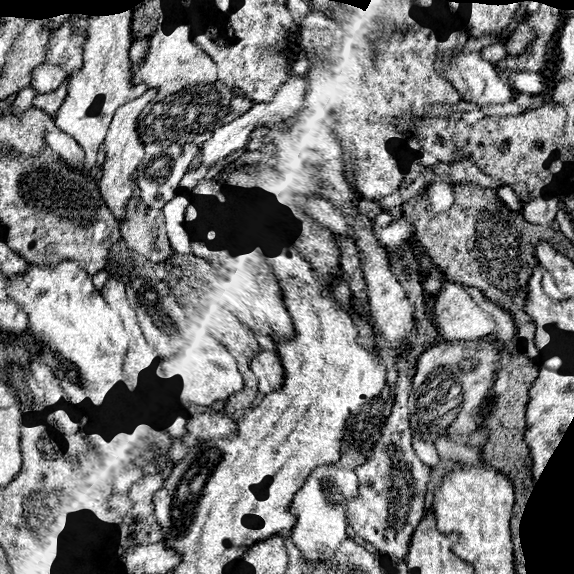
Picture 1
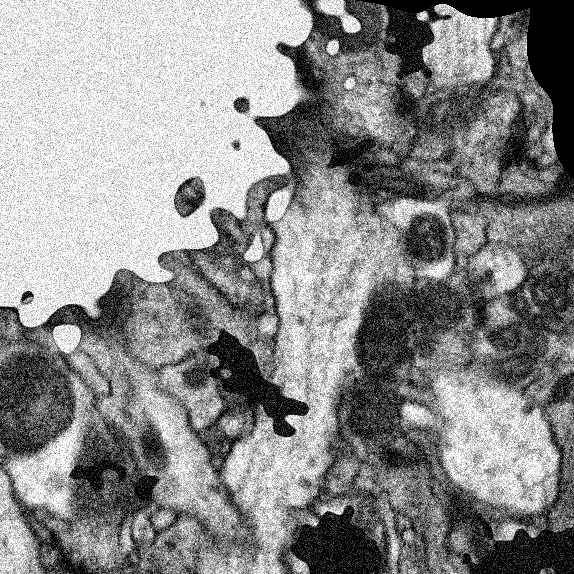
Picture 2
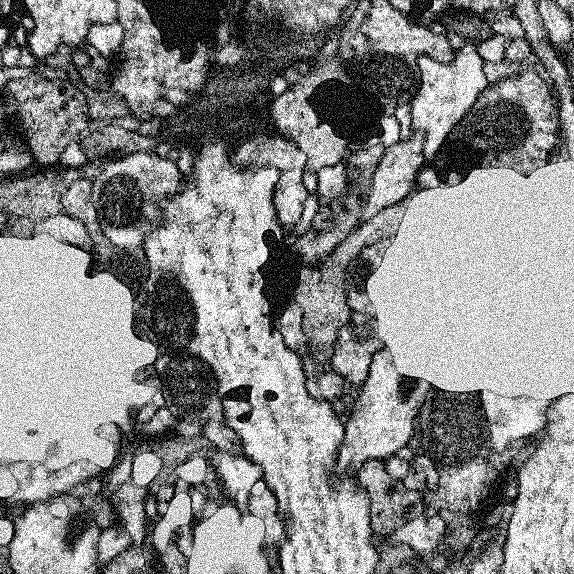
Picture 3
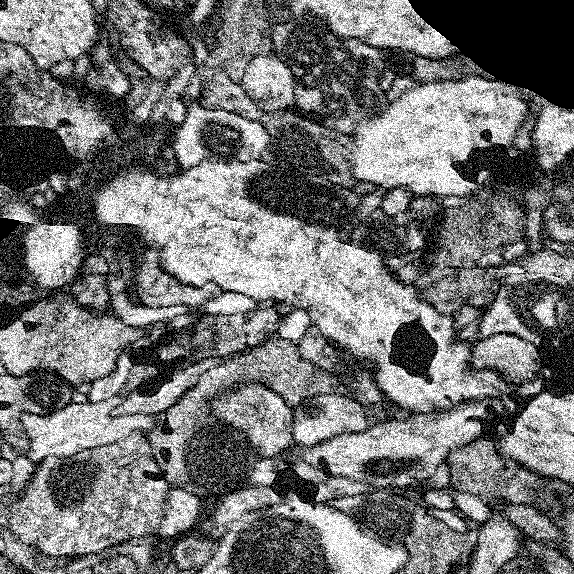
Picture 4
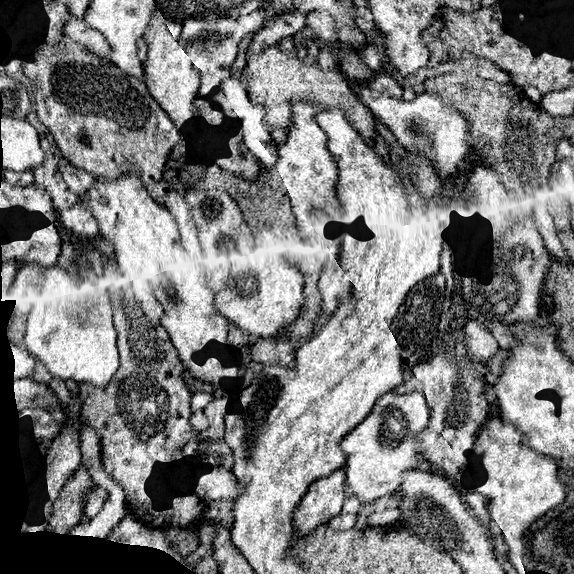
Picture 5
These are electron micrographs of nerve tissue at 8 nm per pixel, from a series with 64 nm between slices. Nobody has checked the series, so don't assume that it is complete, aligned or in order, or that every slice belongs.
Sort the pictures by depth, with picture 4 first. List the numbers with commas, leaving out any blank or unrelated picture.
4, 2, 3, 5, 1

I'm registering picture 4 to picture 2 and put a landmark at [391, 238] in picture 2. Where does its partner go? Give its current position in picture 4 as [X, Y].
[210, 173]

